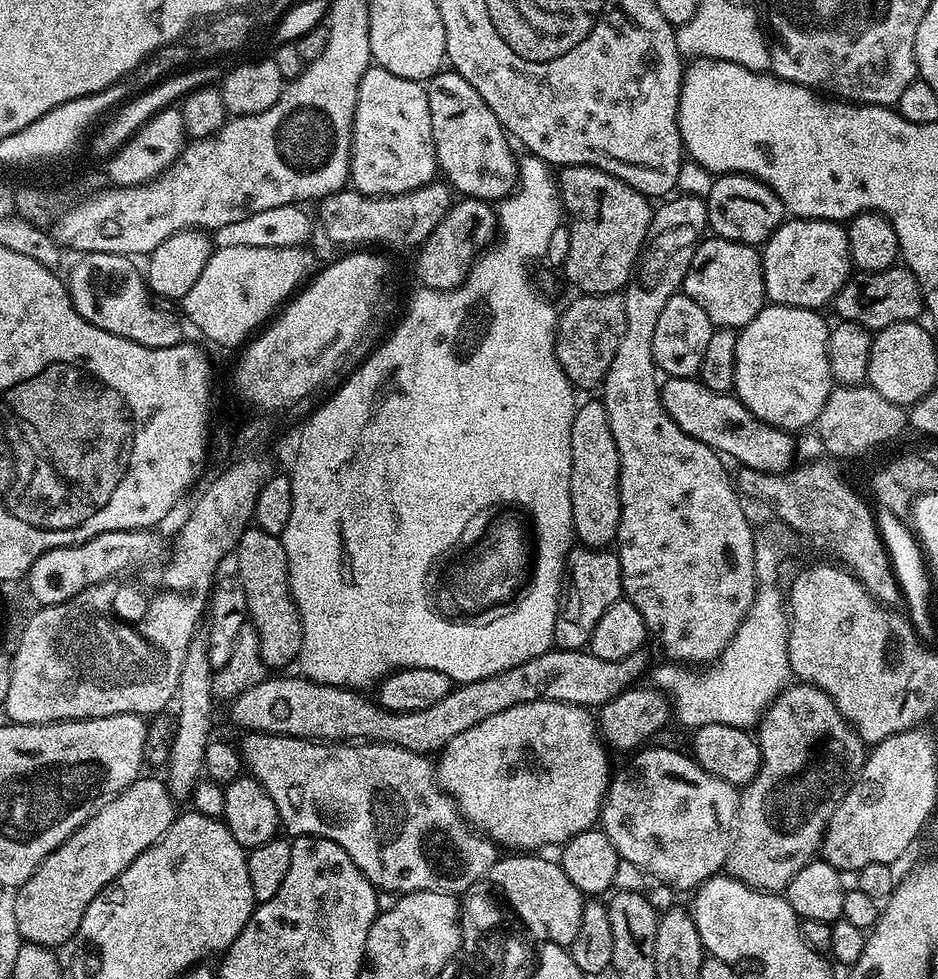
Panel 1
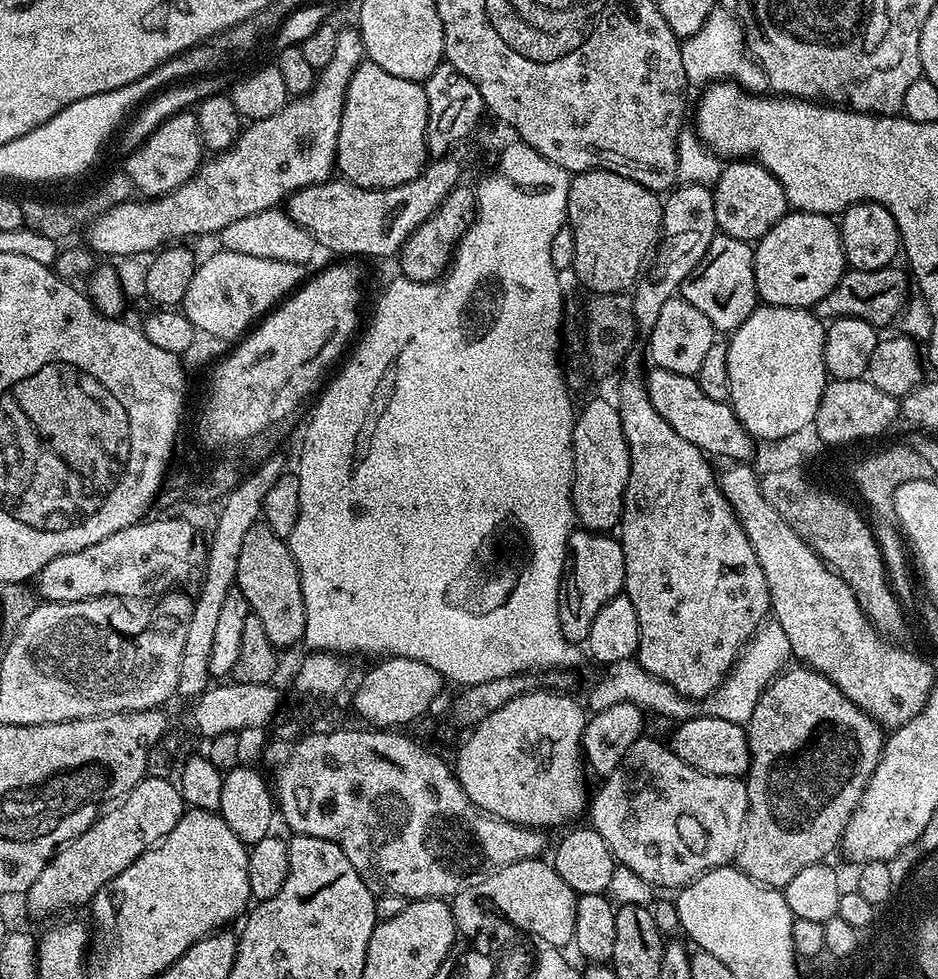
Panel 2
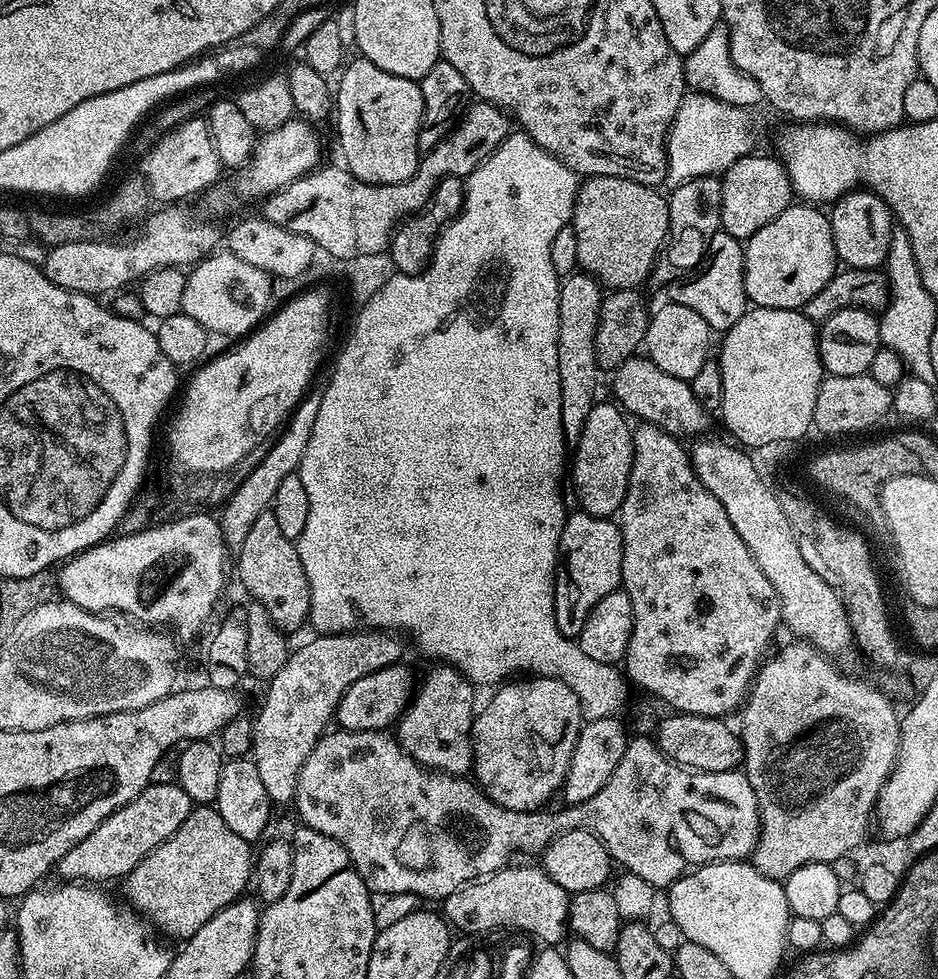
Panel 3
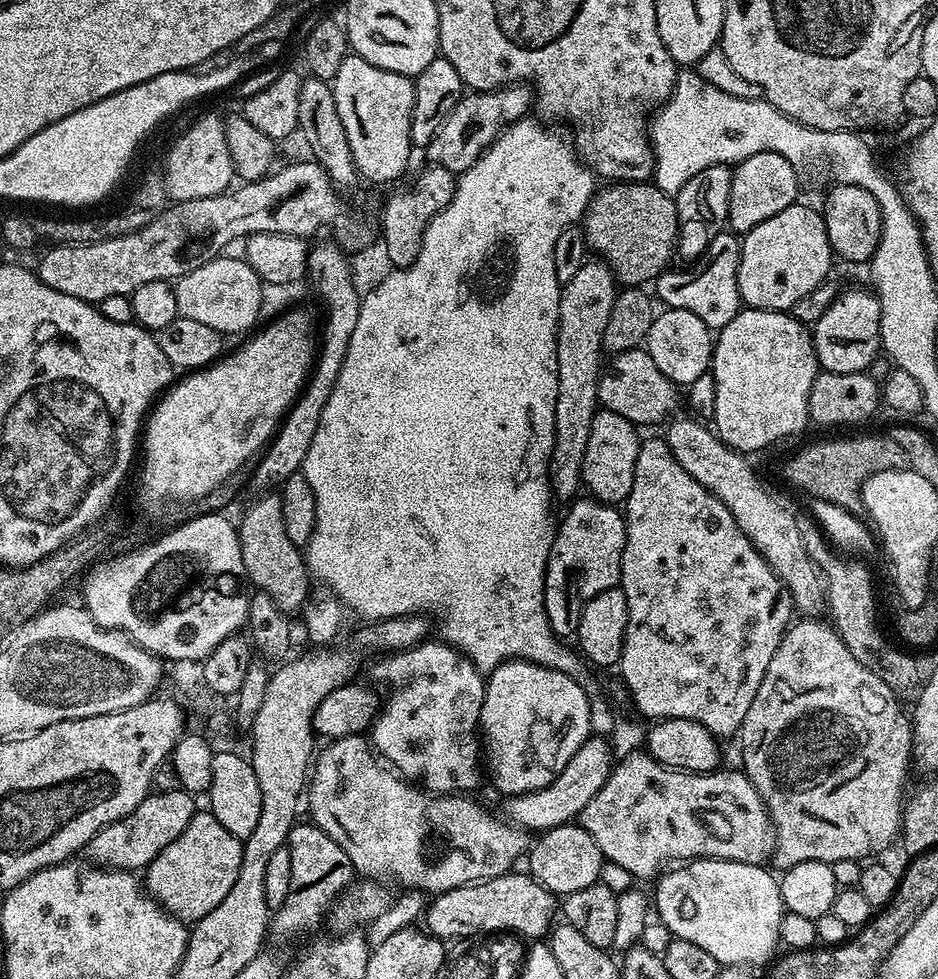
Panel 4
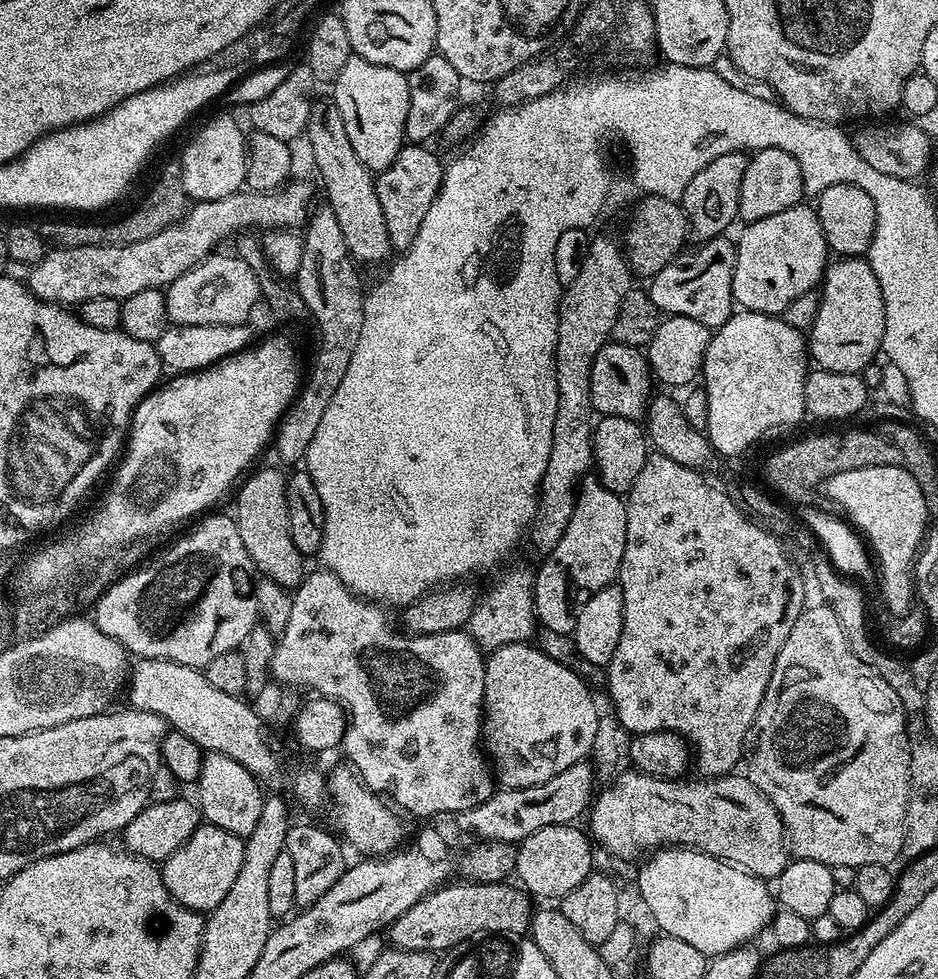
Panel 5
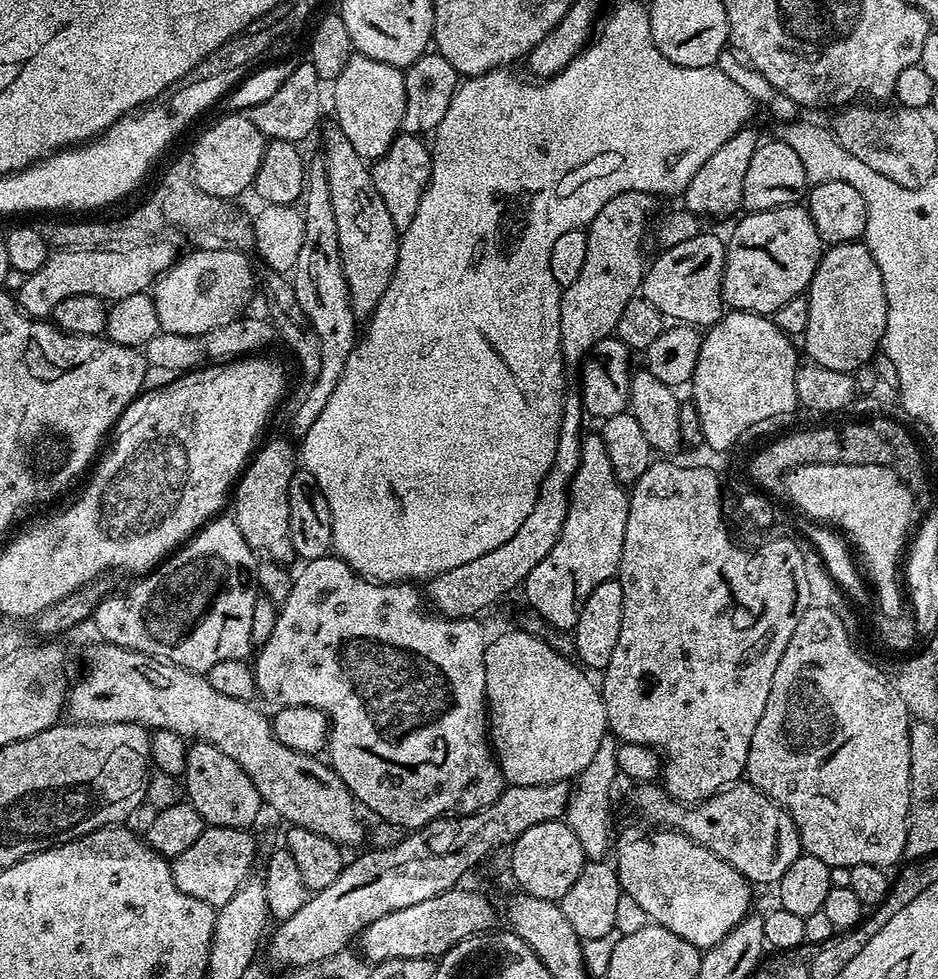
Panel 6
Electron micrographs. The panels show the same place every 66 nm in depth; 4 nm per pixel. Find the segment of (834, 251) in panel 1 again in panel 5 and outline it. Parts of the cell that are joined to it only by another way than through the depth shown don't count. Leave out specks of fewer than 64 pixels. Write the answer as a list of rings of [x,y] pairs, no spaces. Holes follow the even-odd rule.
[[[801,202],[779,214],[770,214],[770,218],[743,225],[744,233],[735,241],[732,283],[732,299],[741,309],[764,312],[767,316],[782,314],[798,294],[813,291],[821,283],[830,263],[830,253],[816,209],[806,205]]]

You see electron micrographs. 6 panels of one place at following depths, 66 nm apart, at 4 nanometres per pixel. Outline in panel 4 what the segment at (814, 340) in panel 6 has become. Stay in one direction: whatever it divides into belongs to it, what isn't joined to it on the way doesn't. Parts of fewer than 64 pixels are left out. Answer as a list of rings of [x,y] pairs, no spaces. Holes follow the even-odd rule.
[[[848,288],[837,295],[814,326],[812,343],[816,346],[816,363],[823,371],[834,374],[854,374],[872,367],[872,361],[881,355],[880,303],[875,291]]]

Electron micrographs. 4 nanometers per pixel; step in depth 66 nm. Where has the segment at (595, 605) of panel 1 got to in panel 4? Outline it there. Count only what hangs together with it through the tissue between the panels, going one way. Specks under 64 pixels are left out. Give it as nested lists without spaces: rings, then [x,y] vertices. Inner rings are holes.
[[[576,498],[567,505],[564,521],[559,521],[550,554],[544,560],[544,605],[553,632],[561,638],[575,637],[578,618],[594,594],[620,583],[620,563],[626,542],[624,513],[600,500]]]

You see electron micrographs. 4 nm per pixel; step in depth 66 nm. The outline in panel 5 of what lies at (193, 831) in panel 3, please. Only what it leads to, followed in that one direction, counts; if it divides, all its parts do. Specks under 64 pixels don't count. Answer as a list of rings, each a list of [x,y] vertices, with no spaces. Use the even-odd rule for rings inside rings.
[[[204,822],[190,834],[190,838],[170,858],[162,862],[160,877],[164,879],[166,890],[182,906],[201,914],[213,912],[226,898],[230,886],[234,886],[234,878],[238,878],[238,870],[242,870],[244,857],[244,840],[230,834],[230,830],[222,830],[218,826]]]

